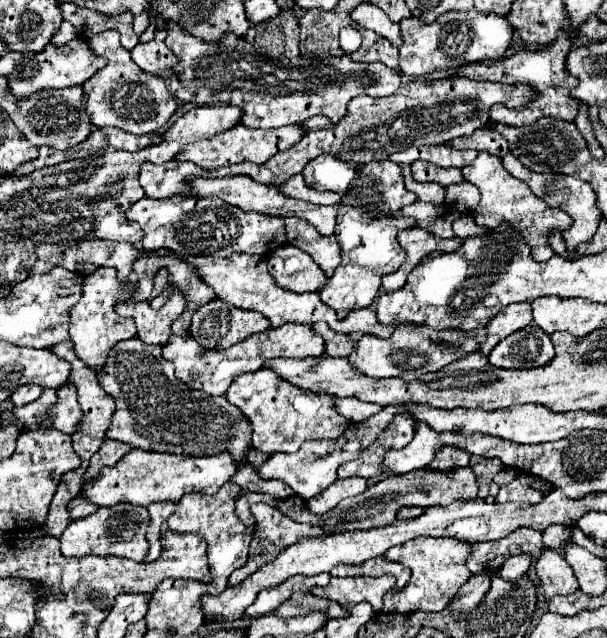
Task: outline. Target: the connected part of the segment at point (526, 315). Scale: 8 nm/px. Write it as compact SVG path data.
M511 304L487 324L487 342L483 344L483 356L487 356L503 338L529 326L533 322L531 304Z

